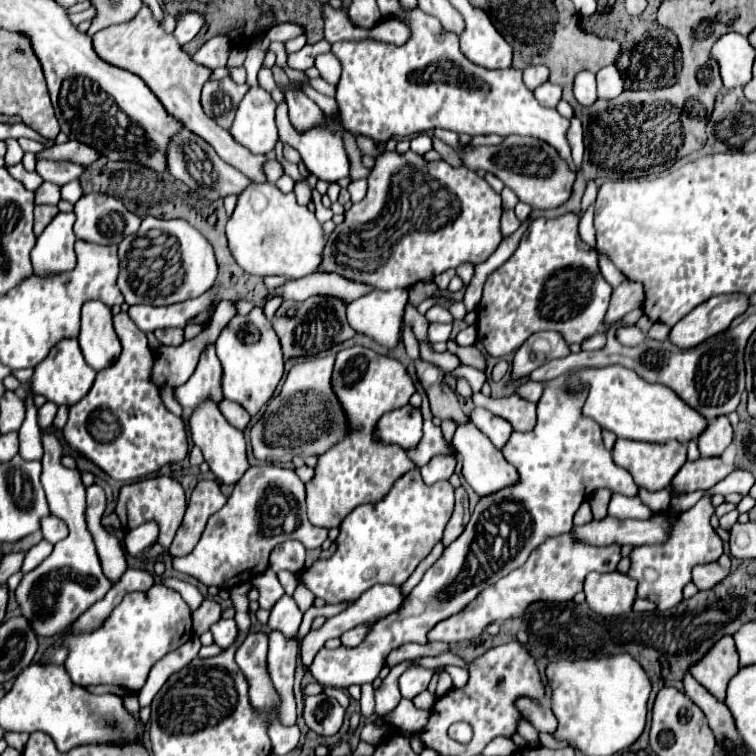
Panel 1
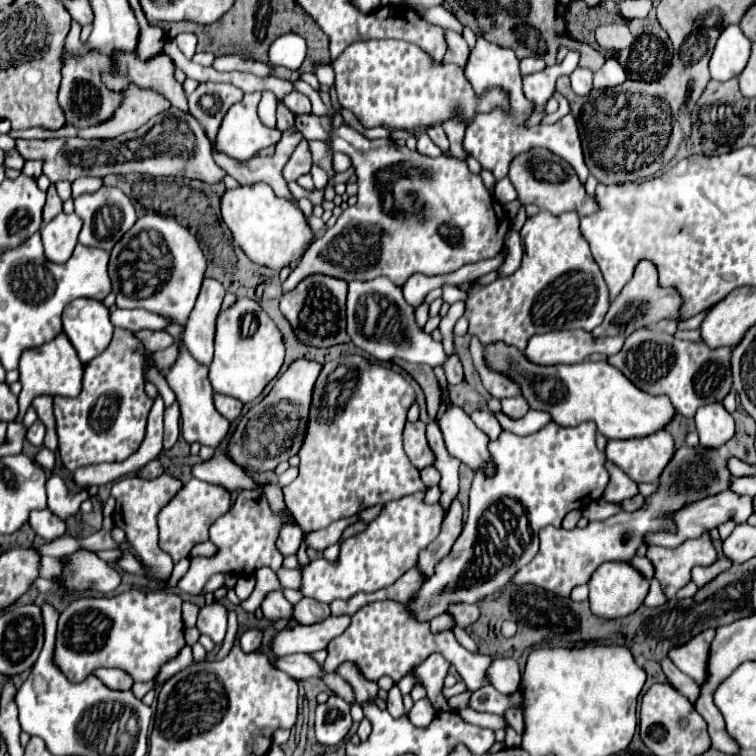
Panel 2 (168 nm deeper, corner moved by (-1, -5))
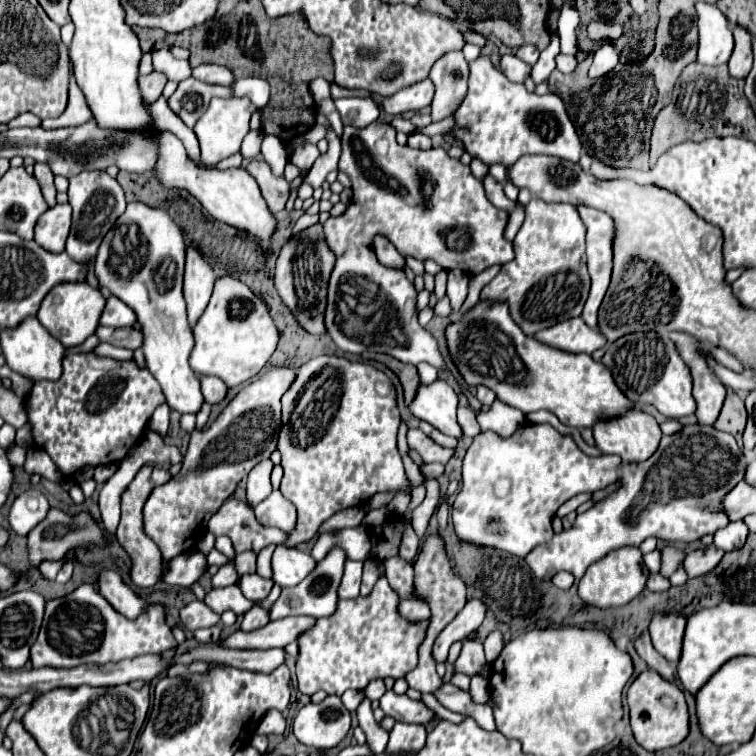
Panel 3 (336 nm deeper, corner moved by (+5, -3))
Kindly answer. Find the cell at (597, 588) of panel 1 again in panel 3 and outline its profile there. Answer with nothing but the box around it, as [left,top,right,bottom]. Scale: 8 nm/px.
[579,545,649,609]

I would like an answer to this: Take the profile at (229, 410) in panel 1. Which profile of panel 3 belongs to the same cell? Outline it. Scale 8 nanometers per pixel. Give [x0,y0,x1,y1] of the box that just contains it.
[201,375,227,403]

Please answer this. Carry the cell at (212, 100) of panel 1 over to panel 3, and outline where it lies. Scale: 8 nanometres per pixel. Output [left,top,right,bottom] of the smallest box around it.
[167,77,231,127]

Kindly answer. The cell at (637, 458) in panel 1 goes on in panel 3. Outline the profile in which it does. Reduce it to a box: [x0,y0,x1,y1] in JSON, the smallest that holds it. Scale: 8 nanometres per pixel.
[593,407,661,463]

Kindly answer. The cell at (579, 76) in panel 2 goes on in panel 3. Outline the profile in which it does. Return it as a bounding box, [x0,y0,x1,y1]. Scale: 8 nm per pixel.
[555,53,575,73]

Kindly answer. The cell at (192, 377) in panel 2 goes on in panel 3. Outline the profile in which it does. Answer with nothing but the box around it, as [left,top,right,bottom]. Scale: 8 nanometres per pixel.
[95,201,203,413]

